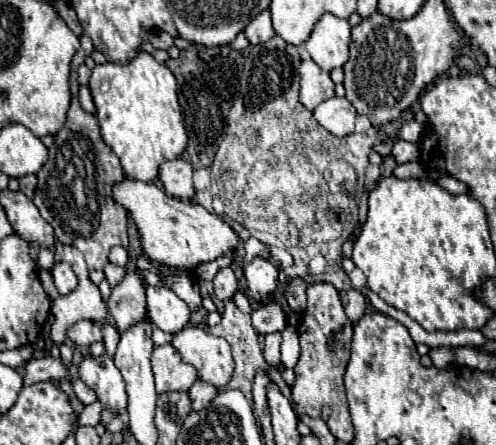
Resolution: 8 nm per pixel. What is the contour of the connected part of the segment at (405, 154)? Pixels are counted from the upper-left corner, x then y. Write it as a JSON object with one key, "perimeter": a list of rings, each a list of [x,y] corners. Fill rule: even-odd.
{"perimeter":[[[395,140],[391,156],[395,158],[397,164],[403,162],[417,162],[419,160],[419,144],[413,142],[405,142],[405,140]]]}

